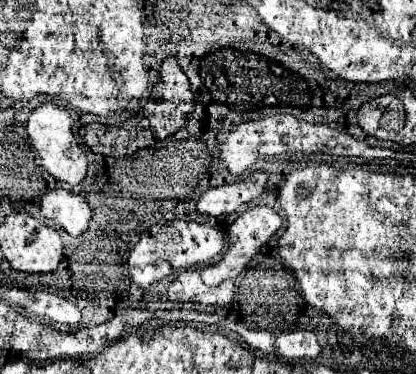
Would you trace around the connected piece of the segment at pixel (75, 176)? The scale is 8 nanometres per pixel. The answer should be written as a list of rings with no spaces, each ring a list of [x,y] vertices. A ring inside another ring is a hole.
[[[43,102],[43,104],[35,106],[27,116],[25,134],[31,140],[39,140],[37,152],[41,154],[43,166],[51,176],[55,176],[63,184],[71,184],[71,186],[79,184],[83,180],[83,176],[87,172],[87,158],[85,158],[85,152],[81,150],[79,136],[73,132],[73,120],[65,108],[51,104],[51,102]]]

